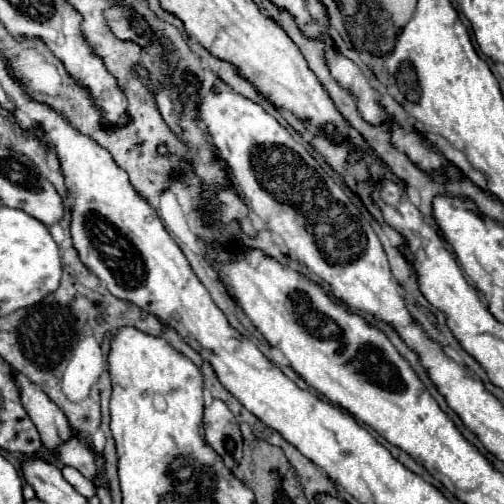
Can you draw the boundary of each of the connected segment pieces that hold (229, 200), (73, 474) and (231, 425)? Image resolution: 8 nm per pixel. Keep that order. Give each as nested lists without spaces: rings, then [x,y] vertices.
[[[221,189],[219,191],[219,201],[223,203],[223,221],[231,221],[231,219],[239,219],[241,221],[241,229],[247,235],[255,235],[253,225],[249,223],[249,209],[245,205],[245,201],[241,199],[241,195],[235,189]]]
[[[63,467],[61,471],[63,471],[63,477],[73,485],[73,489],[75,489],[77,493],[81,493],[81,495],[87,497],[87,499],[95,495],[95,485],[93,485],[93,481],[89,481],[87,477],[83,477],[75,467]]]
[[[215,399],[205,409],[205,439],[223,459],[223,463],[233,471],[243,457],[243,439],[239,425],[227,405]]]

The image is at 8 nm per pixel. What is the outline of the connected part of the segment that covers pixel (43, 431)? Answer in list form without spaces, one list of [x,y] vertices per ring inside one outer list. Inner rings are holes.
[[[13,371],[13,379],[19,387],[21,393],[21,403],[27,411],[27,415],[31,417],[31,421],[35,423],[41,441],[45,443],[47,449],[53,449],[67,441],[71,437],[71,427],[67,417],[63,415],[63,411],[45,395],[43,389],[37,389],[37,385],[33,385],[23,373]]]

